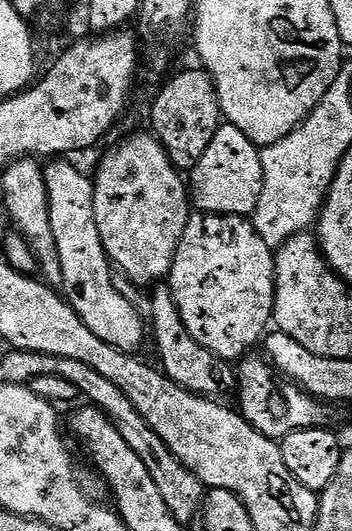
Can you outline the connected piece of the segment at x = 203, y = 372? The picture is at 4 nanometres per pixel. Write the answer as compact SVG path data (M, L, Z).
M157 285L151 294L150 338L152 334L153 340L156 341L156 350L160 353L158 366L162 373L170 380L174 380L174 384L186 388L192 394L200 394L203 398L220 400L225 397L223 394L228 394L231 390L233 393L238 382L233 367L231 370L228 367L231 365L225 359L217 358L209 350L202 348L202 344L198 344L198 340L194 340L194 336L186 332L186 324L182 324L182 316L178 312L178 306L174 304L171 286Z

